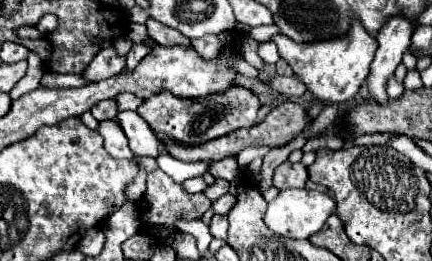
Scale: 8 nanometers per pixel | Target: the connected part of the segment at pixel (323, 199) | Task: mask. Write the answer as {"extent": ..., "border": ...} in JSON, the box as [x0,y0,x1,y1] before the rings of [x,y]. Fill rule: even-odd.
{"extent":[265,189,335,239],"border":[[[285,189],[279,191],[279,195],[269,203],[265,213],[265,225],[281,237],[309,239],[313,233],[317,233],[323,227],[323,223],[331,213],[335,213],[335,201],[327,193],[309,191],[309,189]]]}

